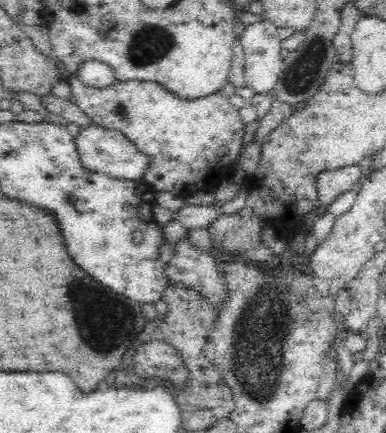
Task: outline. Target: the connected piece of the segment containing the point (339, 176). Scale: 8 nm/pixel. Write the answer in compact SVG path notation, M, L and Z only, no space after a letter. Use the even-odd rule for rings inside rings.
M358 165L322 171L316 179L319 202L328 208L338 197L351 191L355 183L361 182L365 174Z

